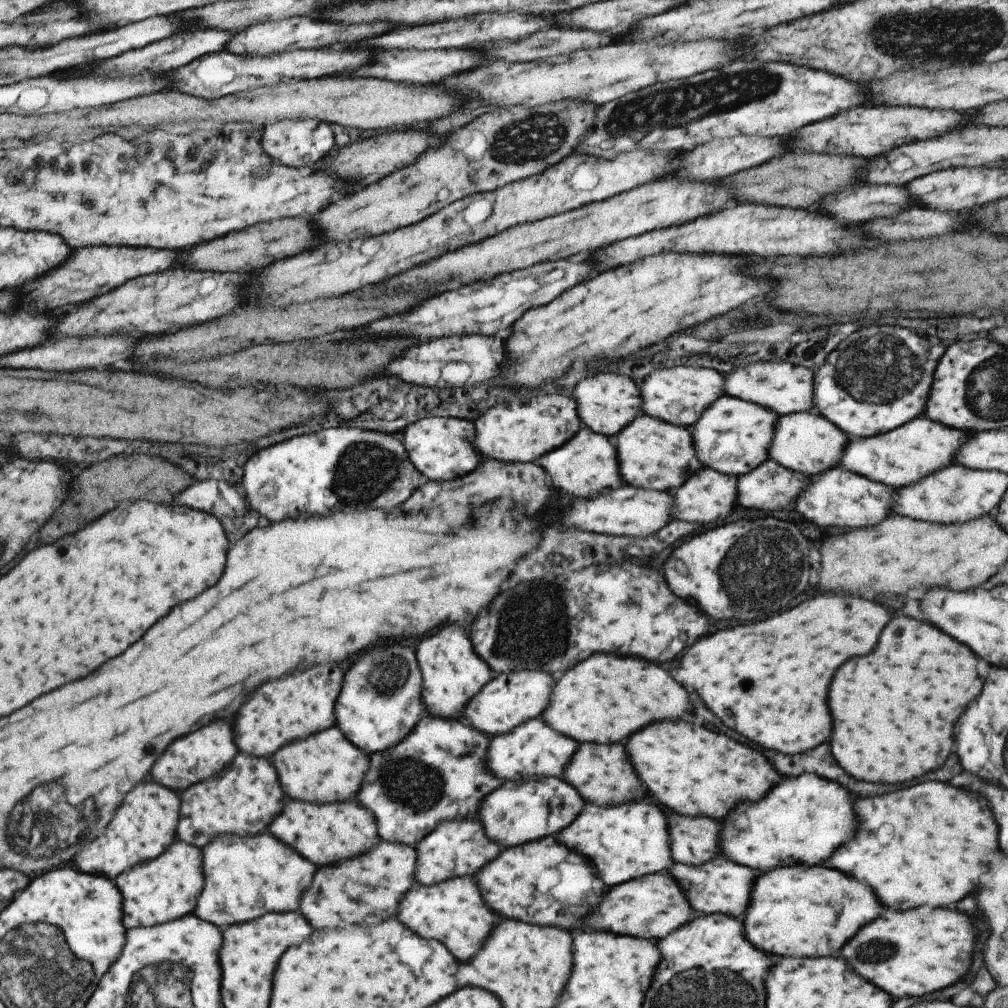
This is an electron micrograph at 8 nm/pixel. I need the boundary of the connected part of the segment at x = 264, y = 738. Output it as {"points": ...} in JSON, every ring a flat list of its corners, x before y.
{"points":[[314,666,306,672,272,680,252,692,252,700,240,708,236,716,234,736,240,752,252,756,272,756,278,748,292,740,306,739,336,724,334,704,340,694,344,670,338,666]]}

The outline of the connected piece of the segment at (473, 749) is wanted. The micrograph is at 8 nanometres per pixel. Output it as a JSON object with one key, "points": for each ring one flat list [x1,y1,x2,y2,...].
{"points":[[427,714,413,731,386,752,370,754,370,770,358,794,358,800,376,816,376,826,382,841,416,845,440,823,451,820,477,819,483,800,506,782,487,765,487,750,491,737,477,731,465,720,445,719]]}

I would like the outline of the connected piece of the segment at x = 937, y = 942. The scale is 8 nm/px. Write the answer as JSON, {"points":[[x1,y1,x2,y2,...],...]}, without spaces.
{"points":[[922,906,906,912,884,910,852,938,840,954,850,962,854,972,872,980,872,984,892,996,921,997,942,991,968,974,974,940,976,928,964,912]]}

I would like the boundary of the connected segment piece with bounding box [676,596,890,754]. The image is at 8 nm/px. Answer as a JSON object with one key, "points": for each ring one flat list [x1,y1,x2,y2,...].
{"points":[[816,596,812,600,802,602,800,606,794,606,790,610,778,612,778,616,772,616,768,620,762,622,752,622,752,624,742,624,742,626,734,626,734,630,718,630,714,634,708,634,704,638,700,638,694,646,688,648,688,652,682,656,680,666,678,666,678,674,676,674,676,682,684,684,684,688,688,688,688,692,698,692,698,696,702,696,704,704,728,726,734,728,736,732,744,734,748,740,758,742,762,748,768,750,778,750,784,754,800,754,804,750,812,750,818,744,822,744,824,740,830,738,832,734,832,718,830,718,830,708,828,708,828,686,832,682,832,676,836,674,836,670,850,658,858,658,858,656,866,656,874,650,874,646,878,644,880,632,882,628,890,622,890,610,884,608,882,604,876,602,868,602,864,598,852,598,852,596]]}

